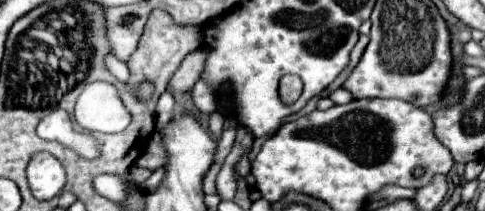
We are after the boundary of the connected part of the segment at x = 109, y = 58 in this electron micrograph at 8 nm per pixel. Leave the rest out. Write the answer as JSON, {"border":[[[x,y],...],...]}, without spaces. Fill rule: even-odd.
{"border":[[[106,54],[104,64],[110,70],[110,74],[114,74],[118,80],[128,80],[128,68],[126,68],[126,64],[120,62],[114,54]]]}

